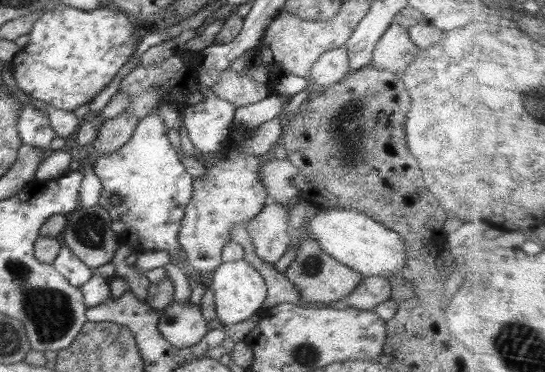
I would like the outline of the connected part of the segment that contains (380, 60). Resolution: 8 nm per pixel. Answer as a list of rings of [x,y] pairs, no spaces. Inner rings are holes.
[[[397,19],[381,35],[373,50],[370,67],[392,71],[399,75],[405,72],[409,62],[417,56],[418,49],[408,37],[407,24]]]

